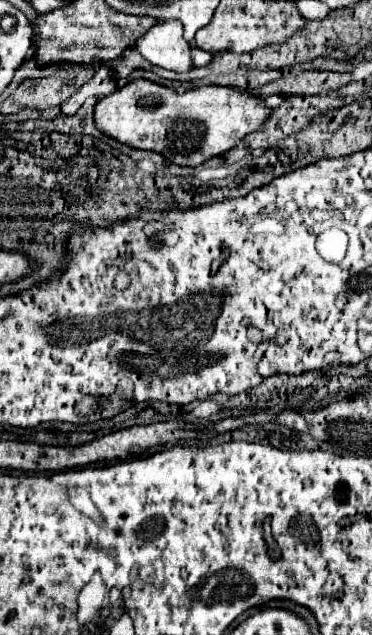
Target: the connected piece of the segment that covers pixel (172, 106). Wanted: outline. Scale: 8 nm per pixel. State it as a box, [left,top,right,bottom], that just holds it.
[94,79,272,167]

